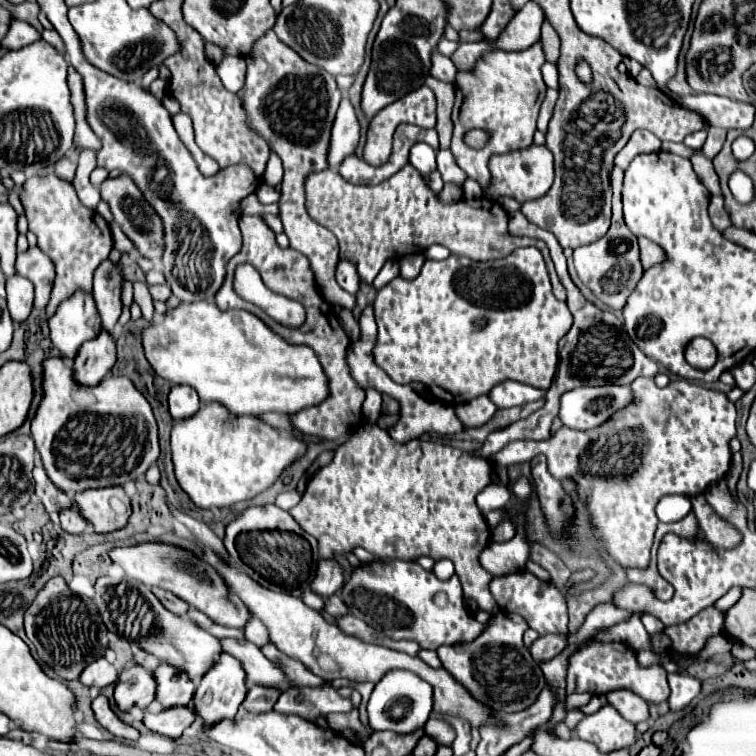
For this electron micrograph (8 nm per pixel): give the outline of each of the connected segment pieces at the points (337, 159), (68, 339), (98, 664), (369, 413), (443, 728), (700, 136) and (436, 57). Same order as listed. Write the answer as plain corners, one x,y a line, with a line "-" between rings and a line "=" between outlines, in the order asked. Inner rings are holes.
345,96
341,100
333,130
331,130
331,152
329,152
329,168
339,168
341,162
351,156
359,144
361,138
361,126
355,114
355,108
351,100
=
75,290
59,304
55,316
49,318
53,346
63,356
77,354
79,346
101,332
101,318
91,292
=
99,658
95,662
91,662
79,676
81,684
83,686
97,686
97,688
103,688
103,686
109,686
117,680
117,670
105,660
105,658
=
375,389
366,391
366,398
363,402
362,411
372,423
377,422
381,416
382,395
=
429,718
425,724
425,732
437,740
437,744
451,744
455,740
455,730
441,718
=
707,128
697,130
697,132
689,134
689,136
685,136
683,144
685,144
685,146
689,146
689,148
701,148
701,146
705,144
705,138
707,138
=
437,50
433,52
433,66
431,66
431,76
441,80
441,82
453,82
457,74
457,68
447,56
441,56

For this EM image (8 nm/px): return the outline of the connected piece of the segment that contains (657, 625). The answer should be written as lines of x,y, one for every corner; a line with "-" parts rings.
644,614
641,619
649,634
661,633
665,629
664,624
652,615

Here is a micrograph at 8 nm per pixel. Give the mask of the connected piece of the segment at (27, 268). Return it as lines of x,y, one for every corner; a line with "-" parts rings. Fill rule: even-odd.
29,248
17,254
17,274
29,278
35,284
35,308
43,310
49,302
49,294
55,280
55,264
39,248

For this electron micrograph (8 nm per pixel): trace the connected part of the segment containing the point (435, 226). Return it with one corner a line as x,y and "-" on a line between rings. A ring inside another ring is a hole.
411,164
403,166
395,176
379,186
355,186
333,170
311,172
305,178
305,206
315,222
337,236
341,258
347,258
351,264
355,264
361,280
367,284
375,280
387,258
407,254
417,248
427,248
431,244
443,244
451,250
451,254
467,256
477,262
505,258
509,252
513,252
513,248
533,244
543,254
553,294
559,300
565,300
565,288
559,282
546,244
537,238
509,236
507,212
499,202
485,198
463,198
455,204
445,204
-
490,212
496,212
496,216

